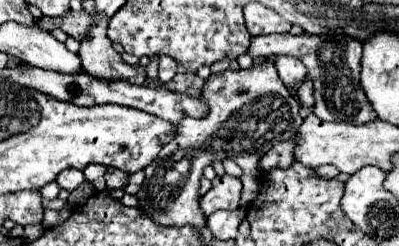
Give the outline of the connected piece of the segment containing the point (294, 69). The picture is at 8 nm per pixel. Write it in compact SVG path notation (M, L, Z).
M279 54L273 58L275 68L279 72L279 78L285 82L285 86L289 88L299 88L299 82L305 78L307 68L303 66L303 62L295 56L287 56L287 54Z

